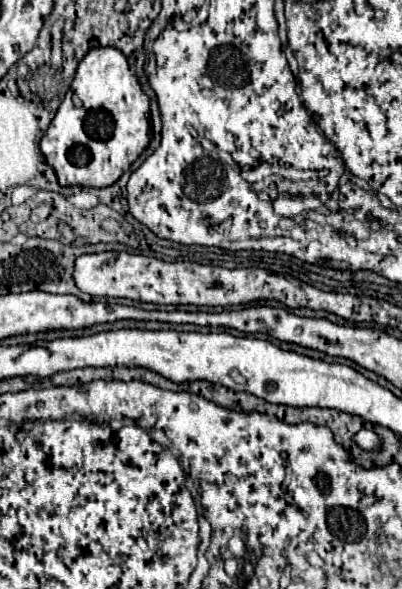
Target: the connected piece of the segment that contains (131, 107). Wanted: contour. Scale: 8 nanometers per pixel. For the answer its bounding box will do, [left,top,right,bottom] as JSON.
[40,48,150,188]

